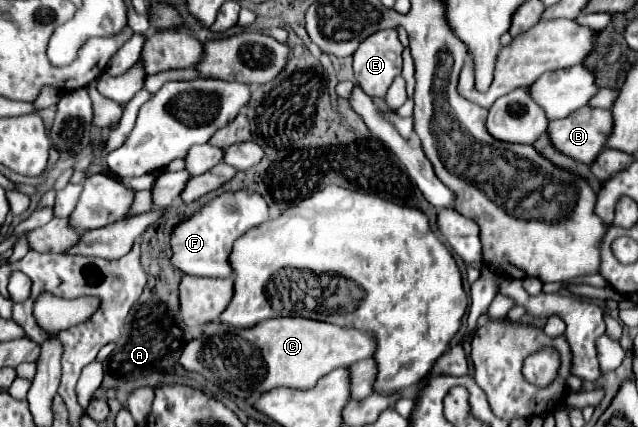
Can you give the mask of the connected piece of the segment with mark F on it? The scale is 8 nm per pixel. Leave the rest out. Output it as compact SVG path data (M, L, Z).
M245 189L235 193L221 193L219 197L211 199L201 209L197 209L189 219L173 227L169 241L173 251L171 263L179 271L195 277L215 277L215 279L231 277L229 253L233 241L251 227L265 223L267 219L269 219L267 203L259 193L249 193Z

